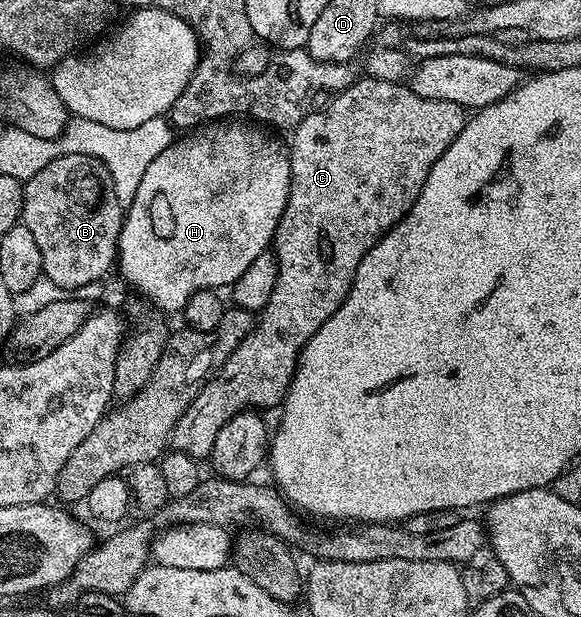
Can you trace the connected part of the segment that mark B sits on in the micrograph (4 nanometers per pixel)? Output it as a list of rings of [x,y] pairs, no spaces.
[[[68,154],[48,162],[22,186],[20,223],[28,226],[40,249],[43,277],[67,290],[98,284],[110,268],[112,272],[118,259],[123,215],[108,170],[84,154]]]

